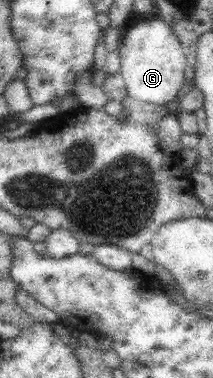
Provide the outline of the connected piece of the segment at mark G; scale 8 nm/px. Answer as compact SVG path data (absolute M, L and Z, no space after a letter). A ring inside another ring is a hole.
M159 17L150 21L140 21L130 27L119 46L121 69L128 96L134 100L164 106L173 102L184 85L186 55L181 42L170 26Z

